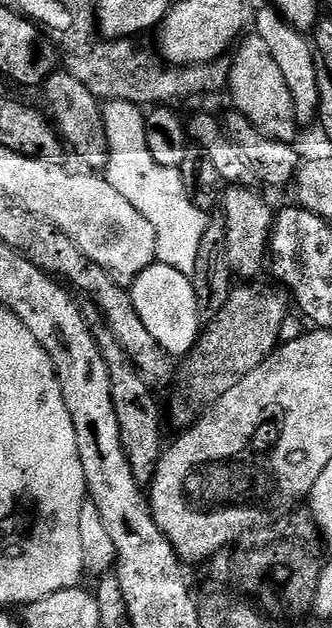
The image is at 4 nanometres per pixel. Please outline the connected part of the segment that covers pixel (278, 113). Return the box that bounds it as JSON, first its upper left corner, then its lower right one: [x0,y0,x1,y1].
[228,33,300,143]

